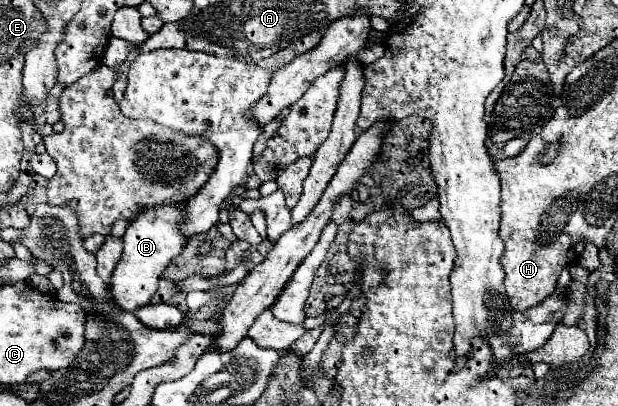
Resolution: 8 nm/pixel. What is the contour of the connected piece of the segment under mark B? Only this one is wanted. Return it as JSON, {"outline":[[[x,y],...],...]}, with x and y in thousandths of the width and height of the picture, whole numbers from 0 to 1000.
{"outline":[[[257,507],[225,527],[218,542],[209,547],[209,562],[199,581],[199,626],[189,645],[183,680],[176,690],[176,724],[180,744],[193,754],[199,768],[218,768],[228,754],[238,754],[244,729],[254,719],[254,695],[270,660],[270,650],[293,626],[303,586],[290,567],[290,547],[296,537],[296,507]]]}

